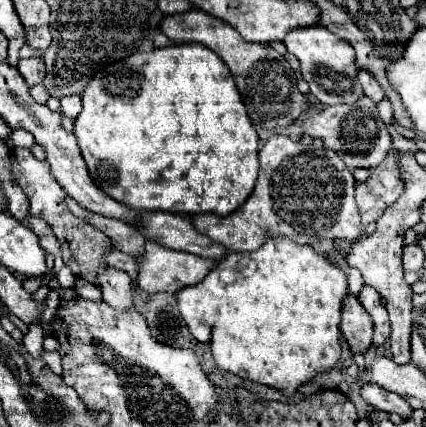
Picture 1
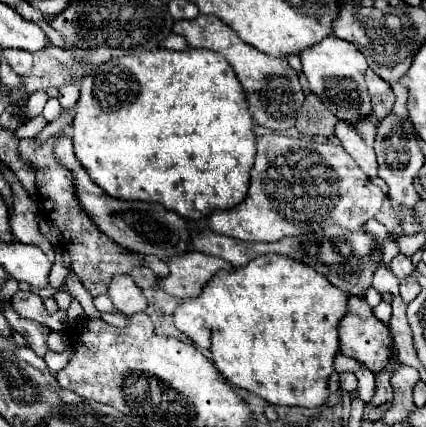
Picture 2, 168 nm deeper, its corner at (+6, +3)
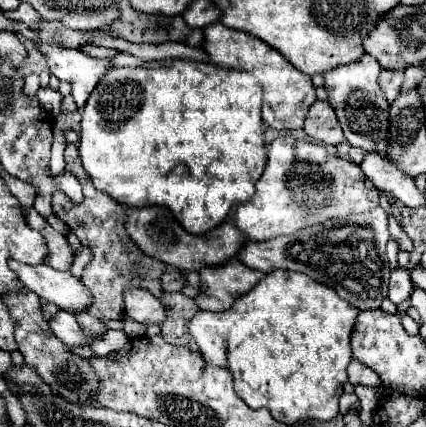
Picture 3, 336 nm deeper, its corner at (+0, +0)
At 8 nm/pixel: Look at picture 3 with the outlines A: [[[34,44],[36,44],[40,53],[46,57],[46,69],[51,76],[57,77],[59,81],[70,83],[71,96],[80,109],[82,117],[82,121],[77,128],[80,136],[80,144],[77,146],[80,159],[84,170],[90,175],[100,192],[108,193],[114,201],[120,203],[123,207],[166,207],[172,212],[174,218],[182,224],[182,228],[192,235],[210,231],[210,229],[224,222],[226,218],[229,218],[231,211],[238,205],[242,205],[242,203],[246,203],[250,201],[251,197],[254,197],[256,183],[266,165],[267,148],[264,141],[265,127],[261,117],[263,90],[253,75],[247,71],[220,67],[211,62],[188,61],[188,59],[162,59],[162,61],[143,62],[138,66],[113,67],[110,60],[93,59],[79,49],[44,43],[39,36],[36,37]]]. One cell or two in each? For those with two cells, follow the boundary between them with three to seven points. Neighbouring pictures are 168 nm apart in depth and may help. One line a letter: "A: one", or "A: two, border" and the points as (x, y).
A: two, border (112, 65), (100, 77), (80, 109)

